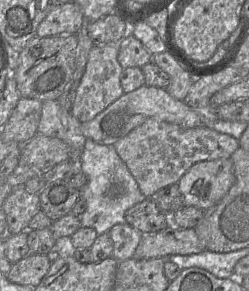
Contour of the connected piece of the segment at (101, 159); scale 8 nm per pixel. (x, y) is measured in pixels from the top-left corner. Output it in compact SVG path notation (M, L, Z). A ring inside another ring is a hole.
M86 139L79 168L87 177L86 185L80 190L81 196L87 203L86 210L80 217L81 226L93 228L99 235L108 233L117 224L126 223L127 210L147 199L112 145L99 144L92 139Z

